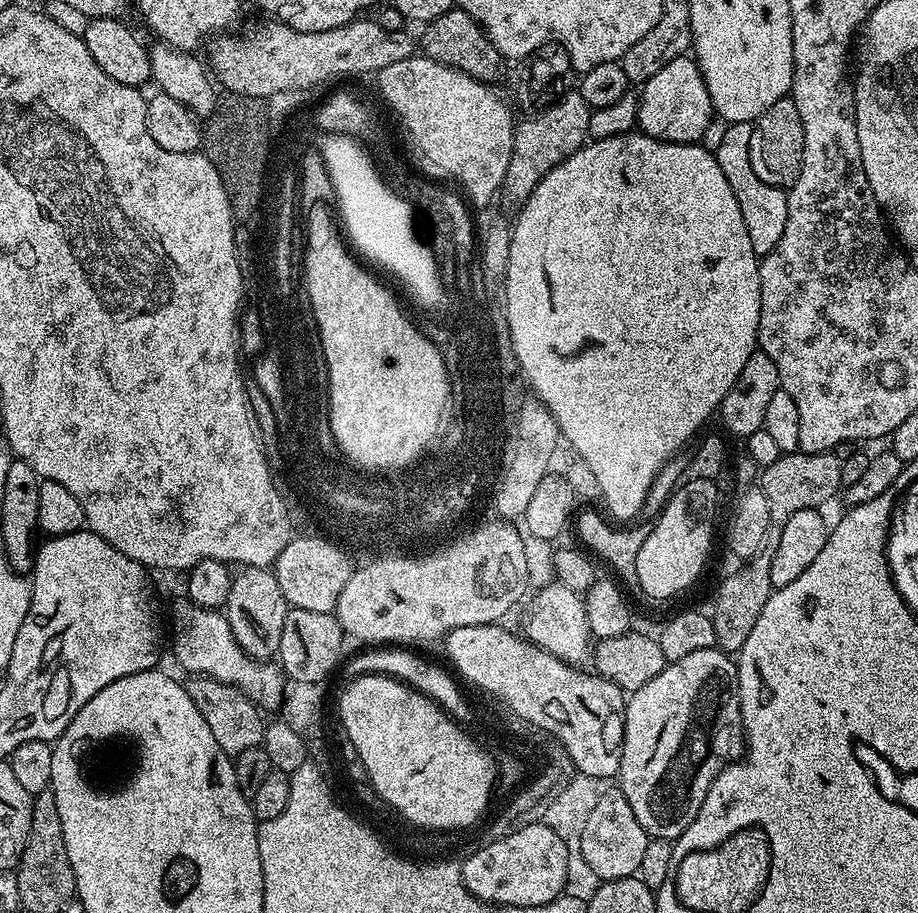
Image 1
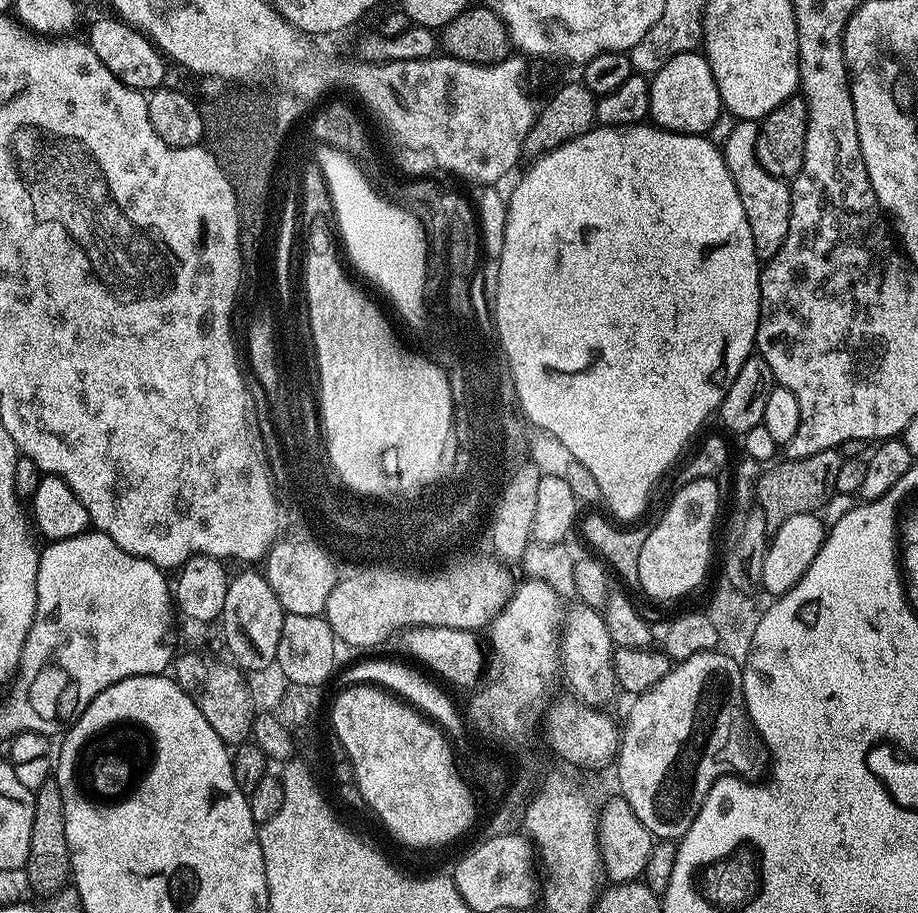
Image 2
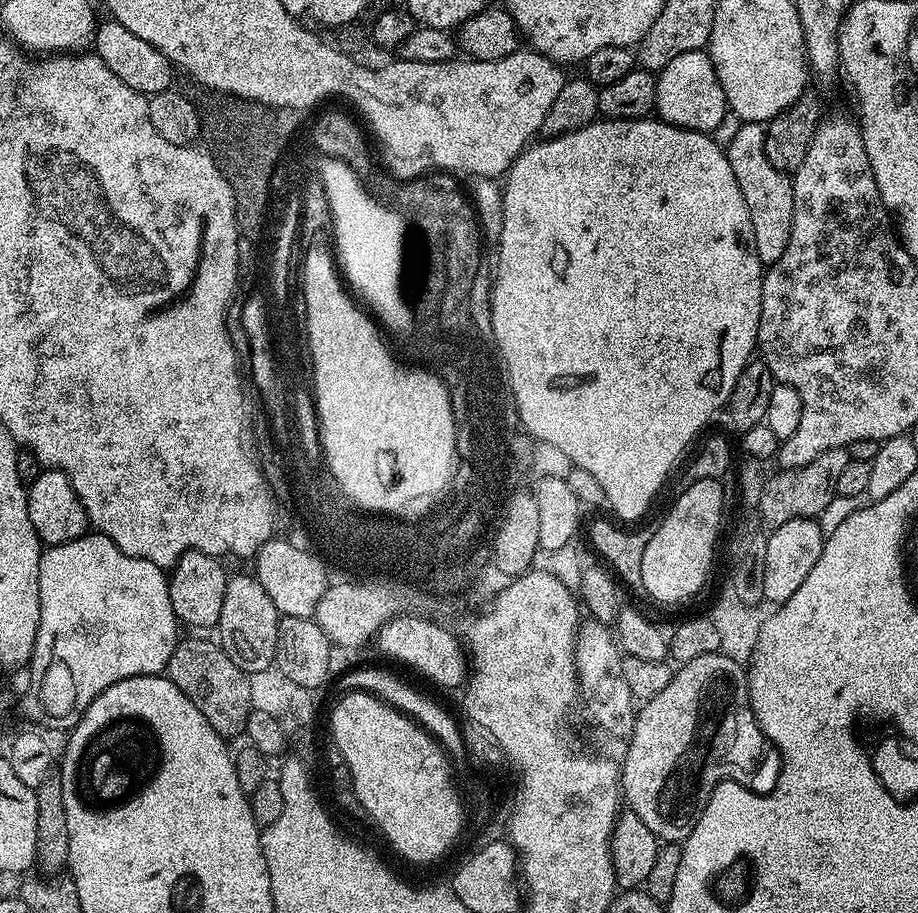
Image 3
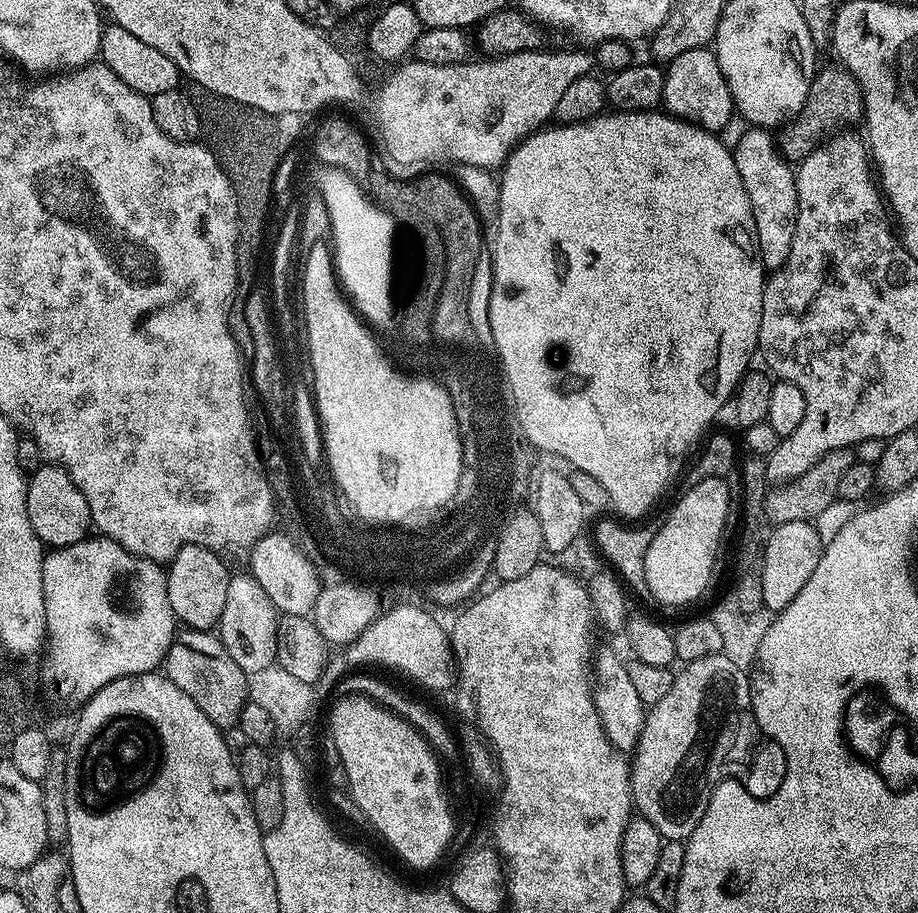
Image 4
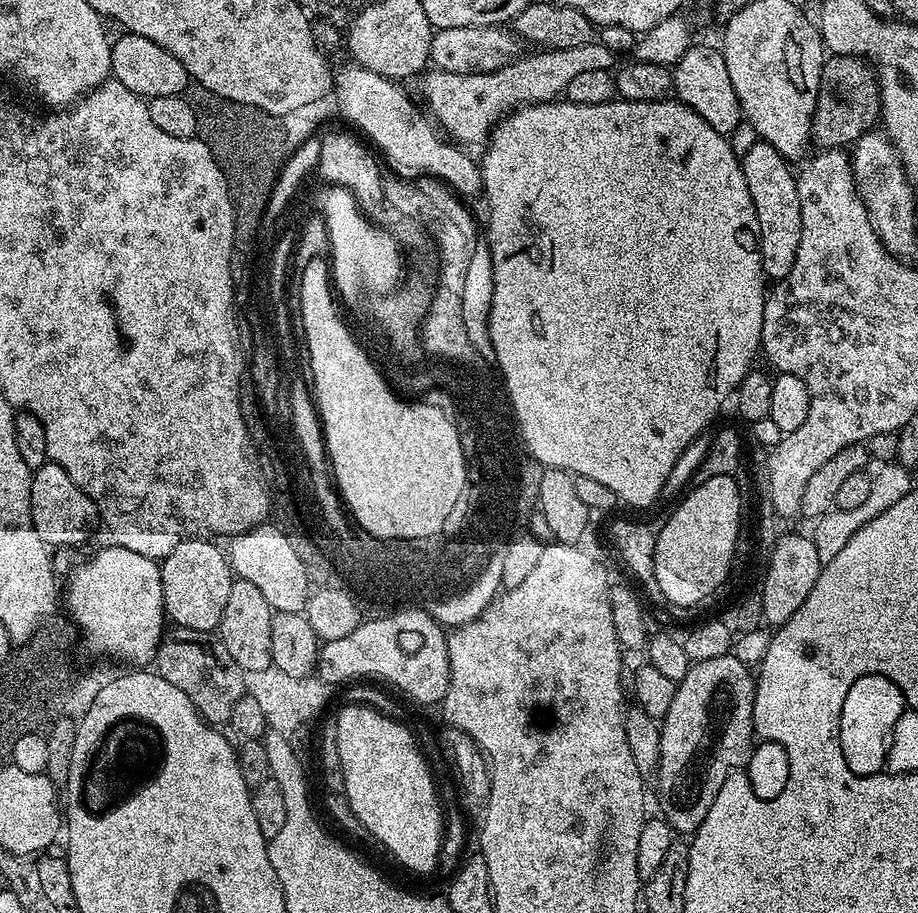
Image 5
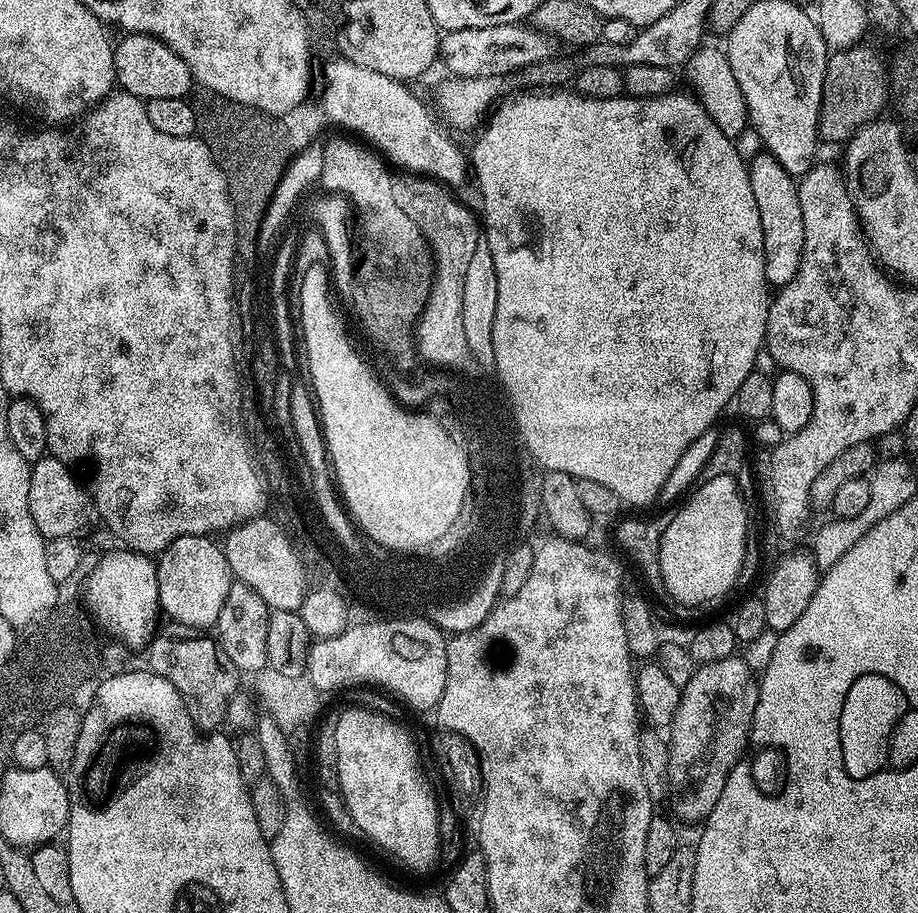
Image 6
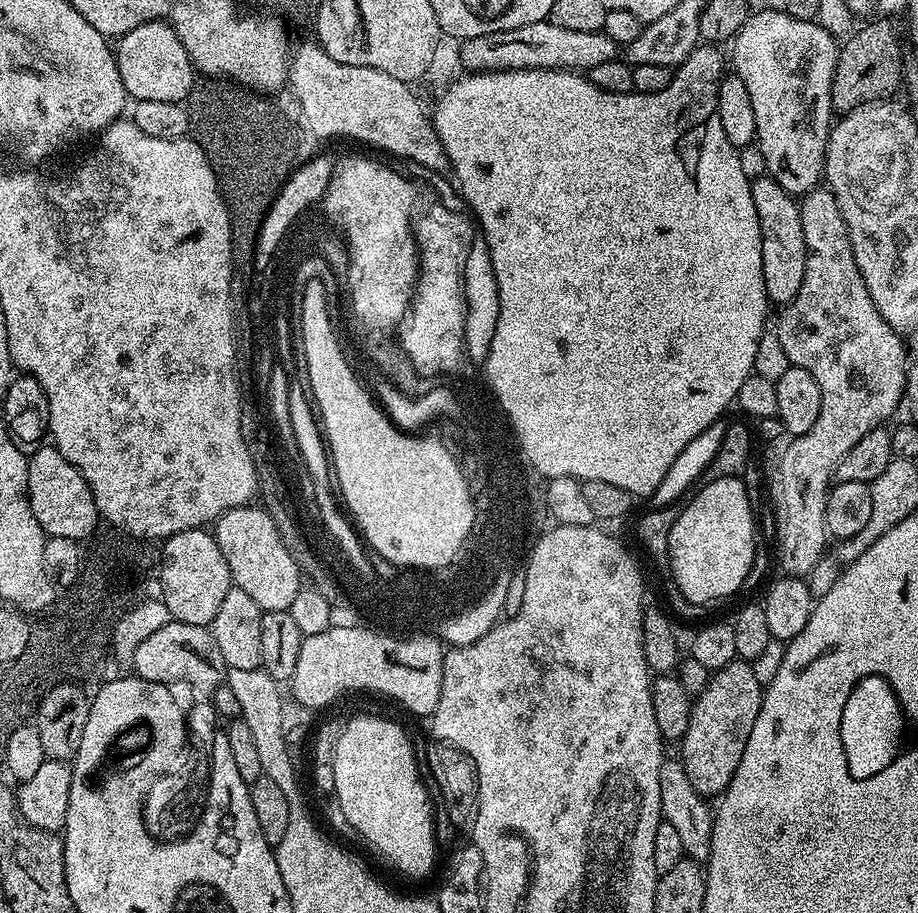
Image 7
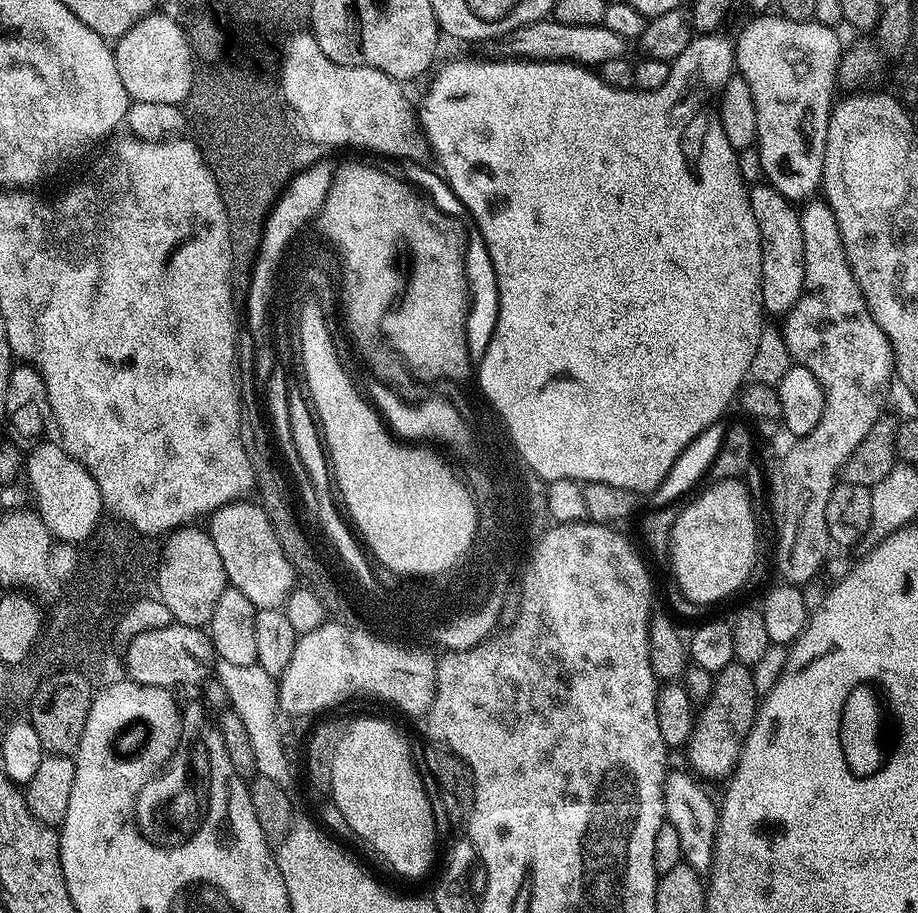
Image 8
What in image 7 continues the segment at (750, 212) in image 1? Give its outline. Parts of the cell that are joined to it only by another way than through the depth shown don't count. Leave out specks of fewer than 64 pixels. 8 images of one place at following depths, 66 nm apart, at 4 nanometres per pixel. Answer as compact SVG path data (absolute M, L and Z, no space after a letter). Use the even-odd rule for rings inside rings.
M767 174L752 181L752 193L762 234L762 278L766 282L766 294L773 305L783 306L798 294L806 274L806 234L802 234L800 205L797 197L782 190Z

